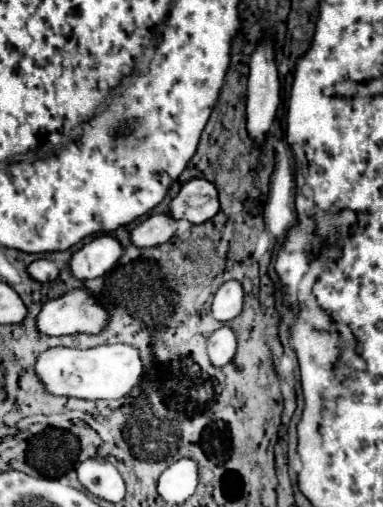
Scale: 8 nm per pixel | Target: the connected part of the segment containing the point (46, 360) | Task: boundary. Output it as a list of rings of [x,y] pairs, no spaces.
[[[128,344],[96,346],[88,350],[80,348],[48,348],[44,350],[34,364],[34,372],[42,382],[44,390],[54,396],[82,398],[82,400],[100,400],[100,398],[122,398],[126,396],[142,376],[142,360],[138,350]]]

